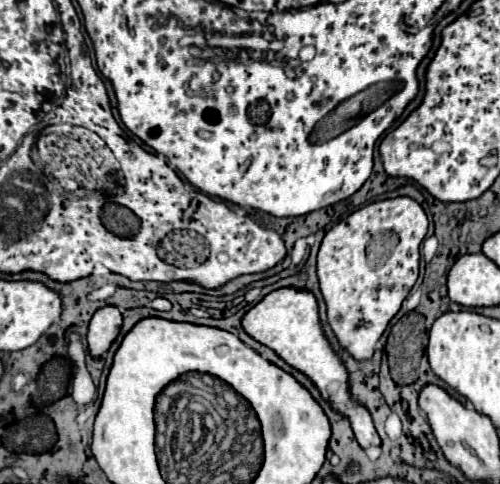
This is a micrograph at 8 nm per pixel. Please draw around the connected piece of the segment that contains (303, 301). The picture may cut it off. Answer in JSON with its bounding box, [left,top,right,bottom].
[241,288,381,448]

